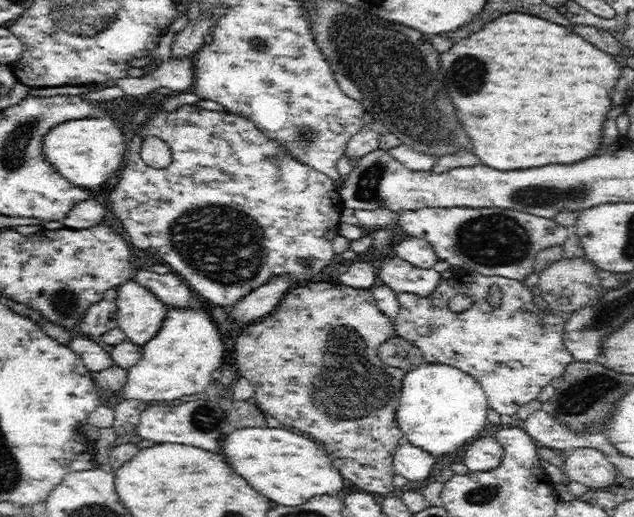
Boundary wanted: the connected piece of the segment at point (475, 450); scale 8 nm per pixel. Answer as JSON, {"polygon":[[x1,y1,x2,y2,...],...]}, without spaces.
{"polygon":[[479,437,470,442,463,463,469,471,492,470,502,462,504,449,496,437]]}

